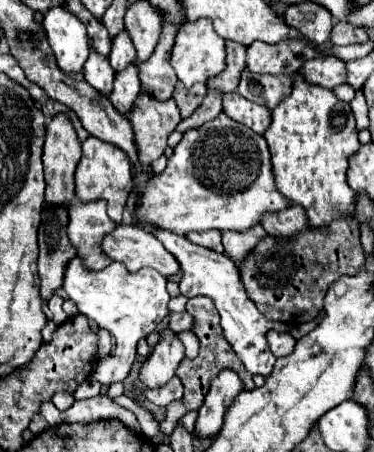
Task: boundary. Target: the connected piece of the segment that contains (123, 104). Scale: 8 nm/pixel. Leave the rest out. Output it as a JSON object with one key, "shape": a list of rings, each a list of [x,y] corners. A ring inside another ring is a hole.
{"shape":[[[130,63],[124,71],[118,71],[114,77],[114,89],[108,99],[120,113],[128,113],[140,93],[140,79],[136,75],[136,67],[138,63]]]}

